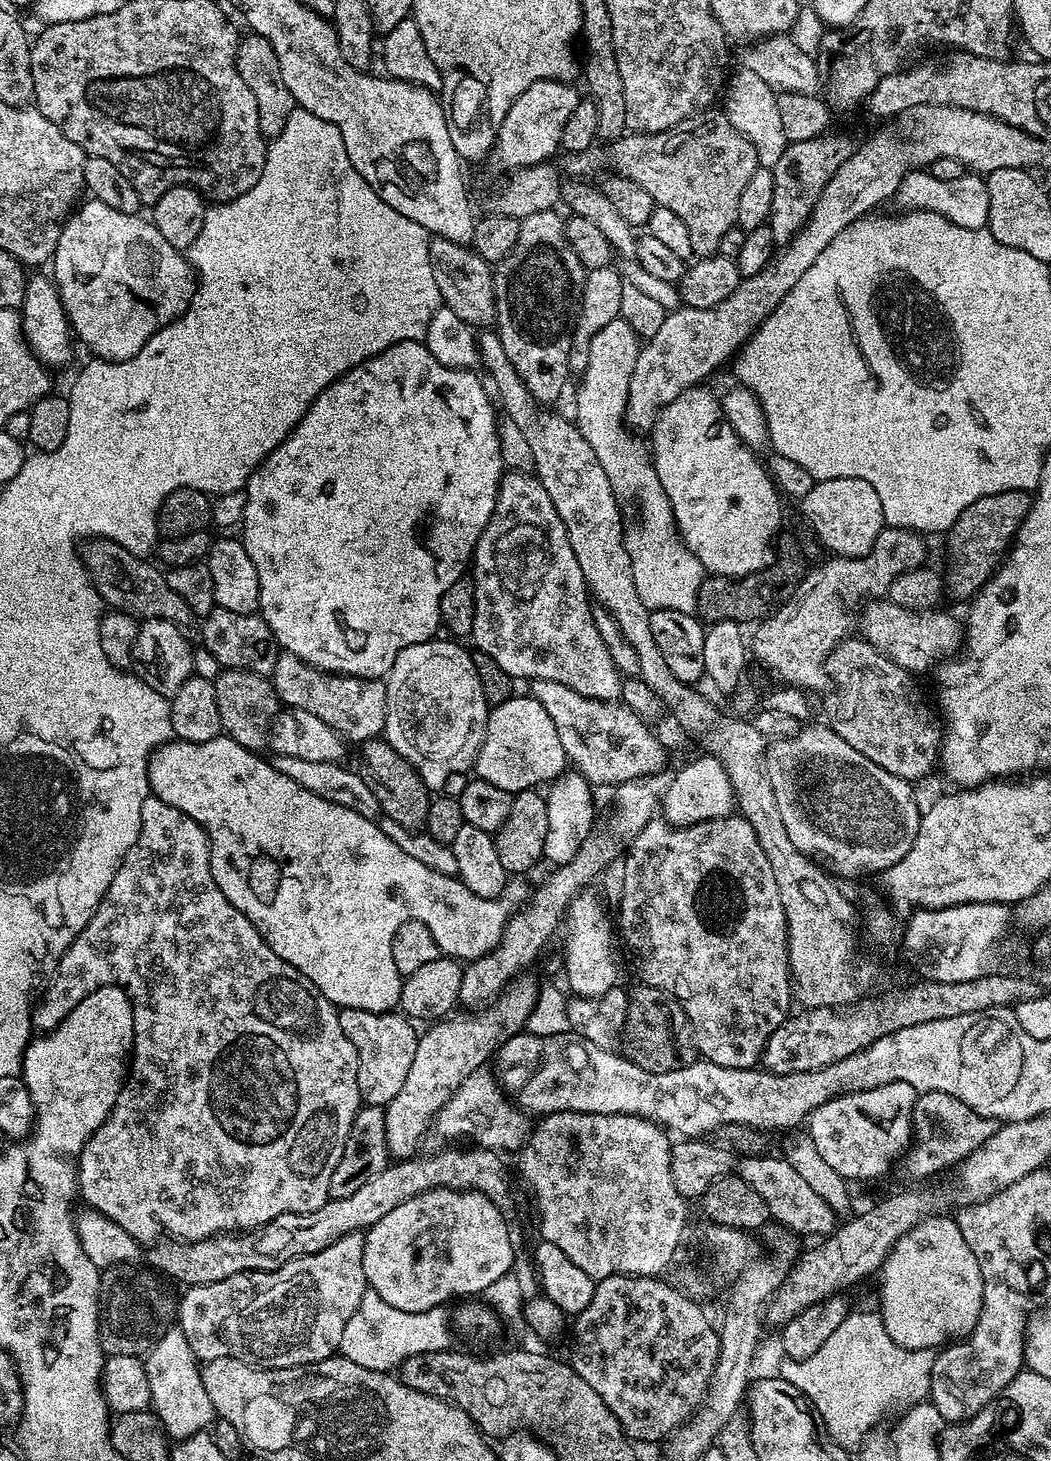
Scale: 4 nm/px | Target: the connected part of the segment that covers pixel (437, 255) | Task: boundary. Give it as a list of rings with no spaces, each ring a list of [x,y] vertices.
[[[440,237],[429,241],[431,269],[438,285],[441,303],[472,328],[488,328],[496,321],[496,299],[493,294],[492,268],[471,247]]]

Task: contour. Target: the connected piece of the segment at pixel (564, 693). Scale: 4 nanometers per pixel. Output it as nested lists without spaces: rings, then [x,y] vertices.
[[[549,680],[531,681],[530,695],[542,702],[546,714],[550,714],[558,738],[562,738],[565,757],[576,763],[575,771],[585,776],[589,784],[617,786],[631,779],[652,776],[666,766],[666,750],[659,738],[636,710],[627,705],[591,700],[578,694],[578,690],[570,690],[570,686],[562,686],[562,682]]]

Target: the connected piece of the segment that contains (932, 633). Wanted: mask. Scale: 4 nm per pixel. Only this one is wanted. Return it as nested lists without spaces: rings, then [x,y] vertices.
[[[887,598],[879,602],[865,603],[863,608],[864,617],[858,620],[858,628],[864,631],[861,632],[863,639],[868,640],[883,656],[890,658],[907,672],[919,674],[928,667],[931,669],[941,659],[939,656],[943,652],[950,651],[959,640],[961,643],[961,621],[959,624],[948,612],[940,612],[941,610],[915,612],[898,606]]]

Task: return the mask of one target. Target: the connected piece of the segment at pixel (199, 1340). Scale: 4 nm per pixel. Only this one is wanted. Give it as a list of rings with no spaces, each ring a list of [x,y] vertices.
[[[357,1230],[338,1238],[326,1250],[313,1256],[299,1256],[273,1272],[239,1272],[222,1282],[194,1284],[178,1300],[178,1327],[190,1342],[192,1353],[198,1358],[239,1356],[254,1358],[266,1368],[298,1368],[316,1364],[337,1355],[342,1330],[350,1316],[358,1309],[368,1279],[362,1266],[364,1232]]]

